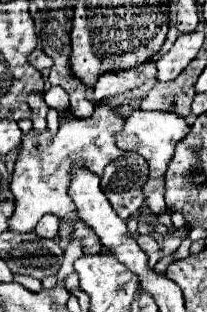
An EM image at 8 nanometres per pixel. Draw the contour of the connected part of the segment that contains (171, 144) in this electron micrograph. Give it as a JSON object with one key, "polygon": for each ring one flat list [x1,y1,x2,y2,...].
{"polygon":[[134,110,128,118,124,118,124,128,116,134,116,146,120,150,138,152,150,164,150,178,148,178,148,182,144,186,144,196,146,196,148,208,154,214,160,214,160,212,166,210,166,204,164,204,164,174,166,174,166,168,168,168,168,164,172,160,176,144,180,142,180,138,184,138,184,134,188,134,188,130,190,130,190,126,178,114]]}

